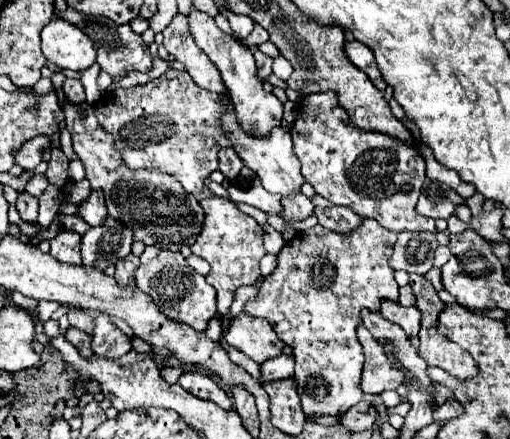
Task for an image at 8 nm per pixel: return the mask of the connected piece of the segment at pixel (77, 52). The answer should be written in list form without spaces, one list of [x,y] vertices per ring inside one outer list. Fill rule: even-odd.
[[[51,19],[49,25],[43,27],[41,47],[47,61],[61,69],[83,71],[97,59],[97,51],[91,39],[81,29],[69,25],[63,19]]]

